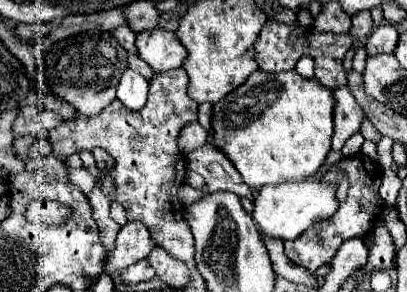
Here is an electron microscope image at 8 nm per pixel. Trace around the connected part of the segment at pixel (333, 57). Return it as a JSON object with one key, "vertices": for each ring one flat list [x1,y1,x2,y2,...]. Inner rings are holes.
{"vertices":[[266,21,264,29,258,35,256,41,256,61,260,65,260,69,264,71,290,71,294,69,296,61,302,55,308,55,314,59,316,71,314,77,328,89,338,89,346,85,346,71,342,67,342,59,346,55,346,51,352,47,354,39,350,33,344,35,334,35,334,33,318,33,312,27,298,27,292,29,288,25,280,25,274,21]]}

